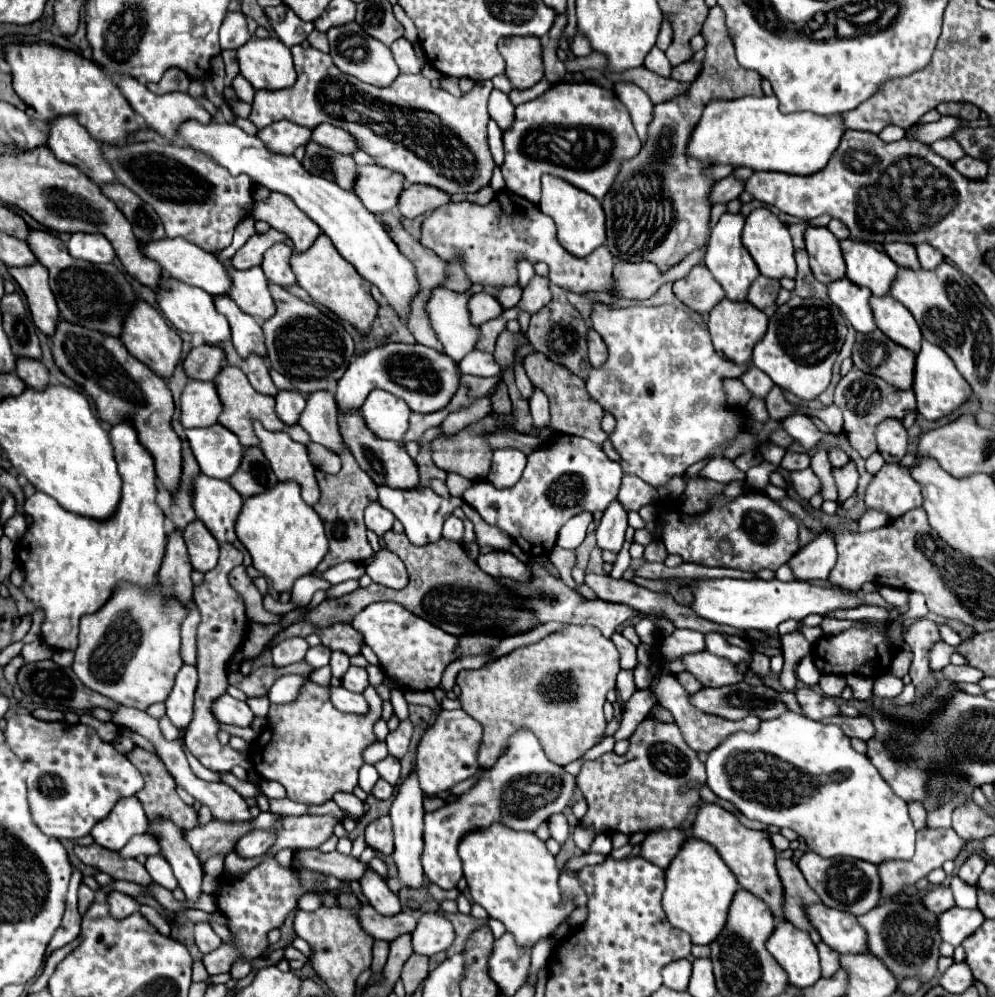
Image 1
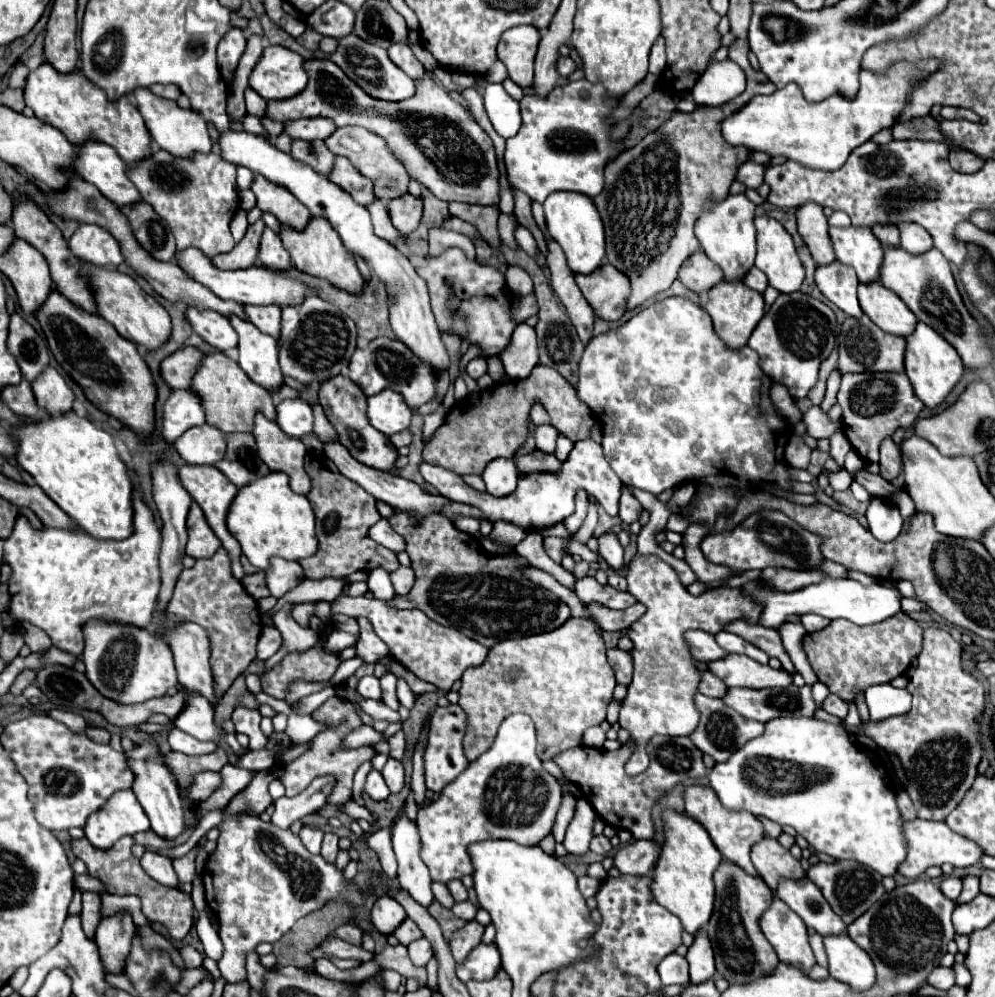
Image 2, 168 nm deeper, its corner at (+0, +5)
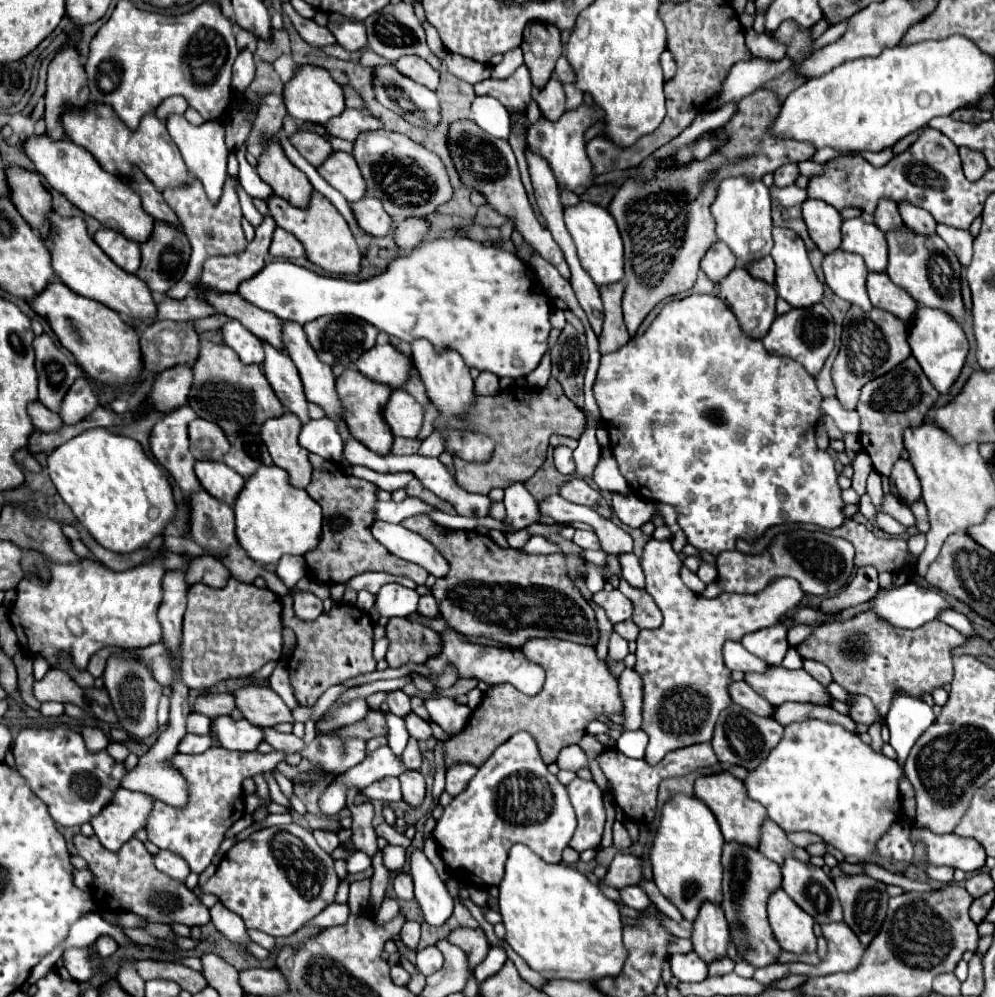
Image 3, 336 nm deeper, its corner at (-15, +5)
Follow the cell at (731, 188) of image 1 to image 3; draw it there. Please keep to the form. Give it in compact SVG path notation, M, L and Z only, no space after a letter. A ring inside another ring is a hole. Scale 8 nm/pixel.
M792 163L792 165L782 165L782 167L778 167L778 169L774 171L774 185L776 185L776 187L792 185L792 183L796 181L796 177L798 177L798 169L796 169L794 163Z

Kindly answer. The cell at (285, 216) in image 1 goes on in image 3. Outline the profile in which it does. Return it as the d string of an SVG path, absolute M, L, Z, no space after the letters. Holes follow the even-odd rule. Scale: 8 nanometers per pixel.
M276 139L268 141L256 169L260 179L272 187L274 195L288 199L294 207L308 207L314 187L306 175L288 161Z

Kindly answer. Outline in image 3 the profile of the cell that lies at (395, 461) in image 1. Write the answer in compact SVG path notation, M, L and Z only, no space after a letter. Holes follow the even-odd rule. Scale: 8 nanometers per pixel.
M346 369L336 379L336 393L340 397L344 419L350 429L350 435L356 435L356 439L360 439L360 443L364 443L370 451L380 453L380 455L388 455L392 449L394 435L392 435L388 423L384 421L382 413L384 413L384 405L390 399L392 389L384 387L382 383L372 383L368 377L360 375L360 371L356 371L356 369Z

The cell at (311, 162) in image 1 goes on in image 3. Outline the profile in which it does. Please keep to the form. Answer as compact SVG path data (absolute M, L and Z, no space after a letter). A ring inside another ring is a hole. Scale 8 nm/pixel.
M298 131L294 137L290 137L290 141L300 151L300 155L306 161L310 161L314 167L320 167L334 153L332 145L324 137L316 135L316 133Z

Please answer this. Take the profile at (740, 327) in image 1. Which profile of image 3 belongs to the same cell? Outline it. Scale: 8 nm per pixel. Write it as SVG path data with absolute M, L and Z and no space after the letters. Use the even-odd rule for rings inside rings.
M736 267L724 281L720 281L720 295L718 295L730 311L736 315L740 329L750 337L750 339L762 339L768 331L772 321L776 319L776 289L764 281L754 279L744 267Z

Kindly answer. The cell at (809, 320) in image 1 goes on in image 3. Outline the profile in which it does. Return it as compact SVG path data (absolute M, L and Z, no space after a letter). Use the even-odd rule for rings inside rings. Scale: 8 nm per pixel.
M814 303L810 307L800 307L800 309L790 309L784 315L778 315L768 331L768 335L762 339L766 351L782 357L790 357L804 365L804 369L816 377L828 359L830 351L834 349L834 319L830 311L822 303Z

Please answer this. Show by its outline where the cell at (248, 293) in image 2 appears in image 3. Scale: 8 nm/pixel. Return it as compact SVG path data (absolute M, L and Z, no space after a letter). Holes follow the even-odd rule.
M436 239L424 241L412 249L410 255L398 257L390 267L366 281L346 281L340 277L326 277L290 261L272 261L254 277L238 285L238 295L260 309L274 313L280 319L290 319L300 325L318 319L320 315L344 313L372 323L378 331L386 331L406 343L426 337L438 349L456 349L468 367L492 371L498 377L526 377L538 367L546 353L546 339L550 333L550 299L546 297L534 271L514 253L500 247L484 247L472 239Z

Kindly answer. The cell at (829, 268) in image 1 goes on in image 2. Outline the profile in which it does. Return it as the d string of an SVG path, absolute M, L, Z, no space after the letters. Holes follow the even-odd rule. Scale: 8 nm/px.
M805 203L795 211L797 215L797 231L803 237L805 245L811 251L811 257L817 265L827 265L835 261L835 253L831 247L831 239L827 235L827 217L823 215L823 207L815 203Z

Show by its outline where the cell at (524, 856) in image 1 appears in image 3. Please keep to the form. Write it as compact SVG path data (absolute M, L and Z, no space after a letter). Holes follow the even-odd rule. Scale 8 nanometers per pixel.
M514 845L508 853L504 879L500 889L500 915L506 927L504 941L528 963L530 969L544 979L570 979L570 981L596 981L600 977L618 975L626 951L622 945L622 921L614 901L606 899L598 885L590 883L584 873L570 865L546 863L530 847Z

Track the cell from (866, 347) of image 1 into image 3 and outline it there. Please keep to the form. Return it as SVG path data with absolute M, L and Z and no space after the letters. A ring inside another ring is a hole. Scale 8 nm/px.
M850 307L844 319L844 333L842 333L842 349L834 361L832 367L832 379L836 385L836 397L842 403L844 409L856 409L860 387L896 365L900 365L904 359L908 359L910 345L908 345L908 325L888 311L882 309L872 309L870 313L862 311L860 307Z

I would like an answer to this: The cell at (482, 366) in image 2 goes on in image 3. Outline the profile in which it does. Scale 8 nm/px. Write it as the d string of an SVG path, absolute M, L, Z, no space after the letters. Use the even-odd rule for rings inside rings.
M480 371L478 379L474 381L474 387L478 391L478 395L496 395L500 385L498 385L498 377L490 371Z

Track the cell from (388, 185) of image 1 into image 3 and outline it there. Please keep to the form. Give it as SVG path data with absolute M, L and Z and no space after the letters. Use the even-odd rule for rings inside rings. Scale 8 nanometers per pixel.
M334 151L330 159L318 169L318 173L334 187L338 189L348 203L354 203L366 195L366 181L350 153Z

